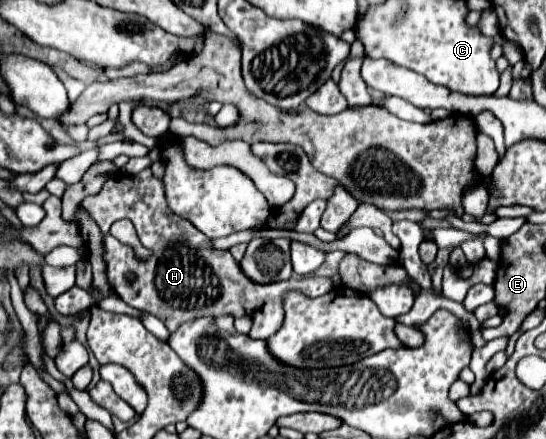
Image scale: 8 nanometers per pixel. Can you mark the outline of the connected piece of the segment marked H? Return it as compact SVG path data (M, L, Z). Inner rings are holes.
M144 169L138 175L112 177L112 181L106 181L98 195L86 197L82 207L90 211L106 235L104 260L108 283L112 289L130 307L144 309L162 319L170 333L174 333L182 323L194 321L198 317L216 319L222 315L232 315L234 319L252 319L252 329L248 333L252 339L268 339L282 327L282 285L278 285L278 281L256 283L248 279L230 251L210 247L210 239L204 233L174 213L168 213L164 201L164 185L160 185L160 179L156 179L150 169ZM118 219L130 219L136 227L140 243L154 251L148 261L136 261L132 247L122 245L108 233L110 225ZM126 273L134 273L136 279L128 281Z

